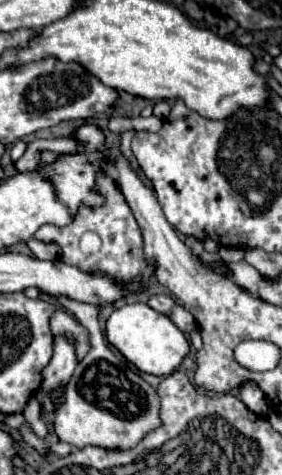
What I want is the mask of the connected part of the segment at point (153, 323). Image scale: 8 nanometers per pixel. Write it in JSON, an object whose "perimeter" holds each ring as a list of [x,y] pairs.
{"perimeter":[[[129,303],[117,307],[107,319],[107,341],[121,351],[121,355],[131,361],[139,371],[151,375],[171,375],[179,369],[181,361],[189,353],[189,341],[185,335],[173,325],[167,315],[153,311],[145,303]]]}

